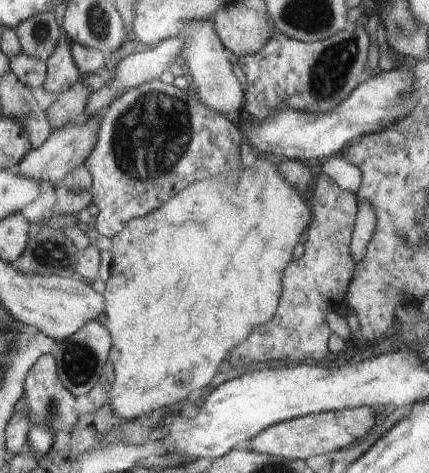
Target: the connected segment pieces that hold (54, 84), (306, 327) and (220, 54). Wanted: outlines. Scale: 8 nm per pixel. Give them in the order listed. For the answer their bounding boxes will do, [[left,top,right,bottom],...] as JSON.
[[42,35,81,96],[230,172,359,366],[182,21,244,116]]

